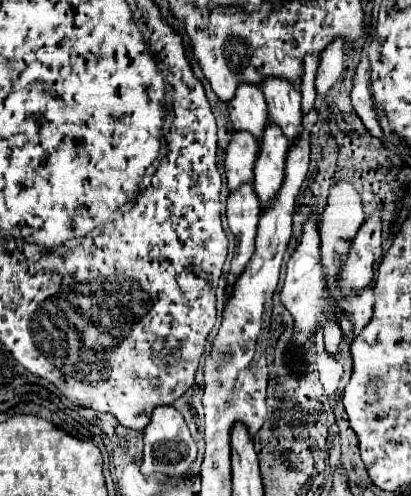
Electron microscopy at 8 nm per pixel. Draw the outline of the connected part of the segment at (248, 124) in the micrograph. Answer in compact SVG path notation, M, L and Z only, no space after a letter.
M239 84L229 102L229 116L235 130L249 130L261 142L267 122L267 104L261 88L255 84Z

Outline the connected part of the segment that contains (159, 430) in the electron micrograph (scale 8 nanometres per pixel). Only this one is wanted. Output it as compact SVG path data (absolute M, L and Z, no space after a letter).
M157 406L157 408L153 408L151 422L143 430L143 442L145 442L143 464L141 464L143 476L147 476L151 472L183 474L183 472L187 472L187 468L191 466L191 462L197 456L195 440L191 438L191 432L189 432L183 416L173 406Z

